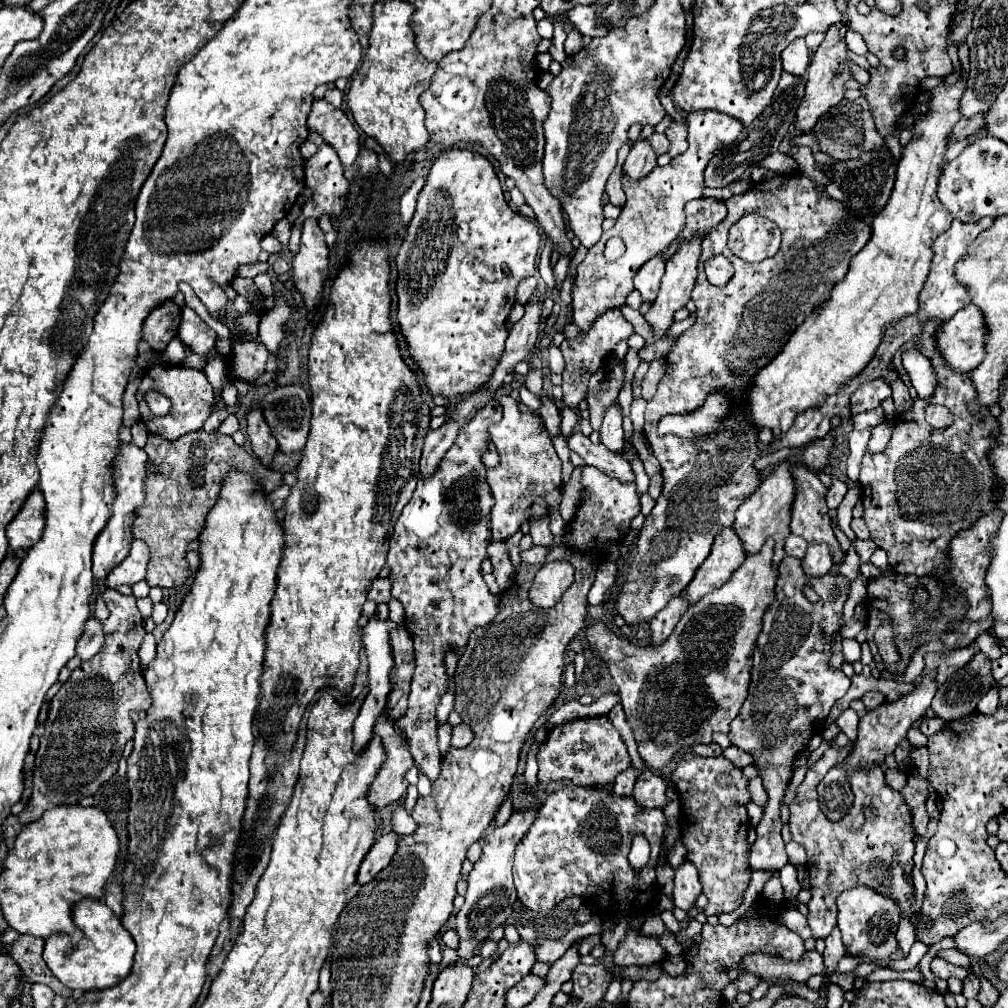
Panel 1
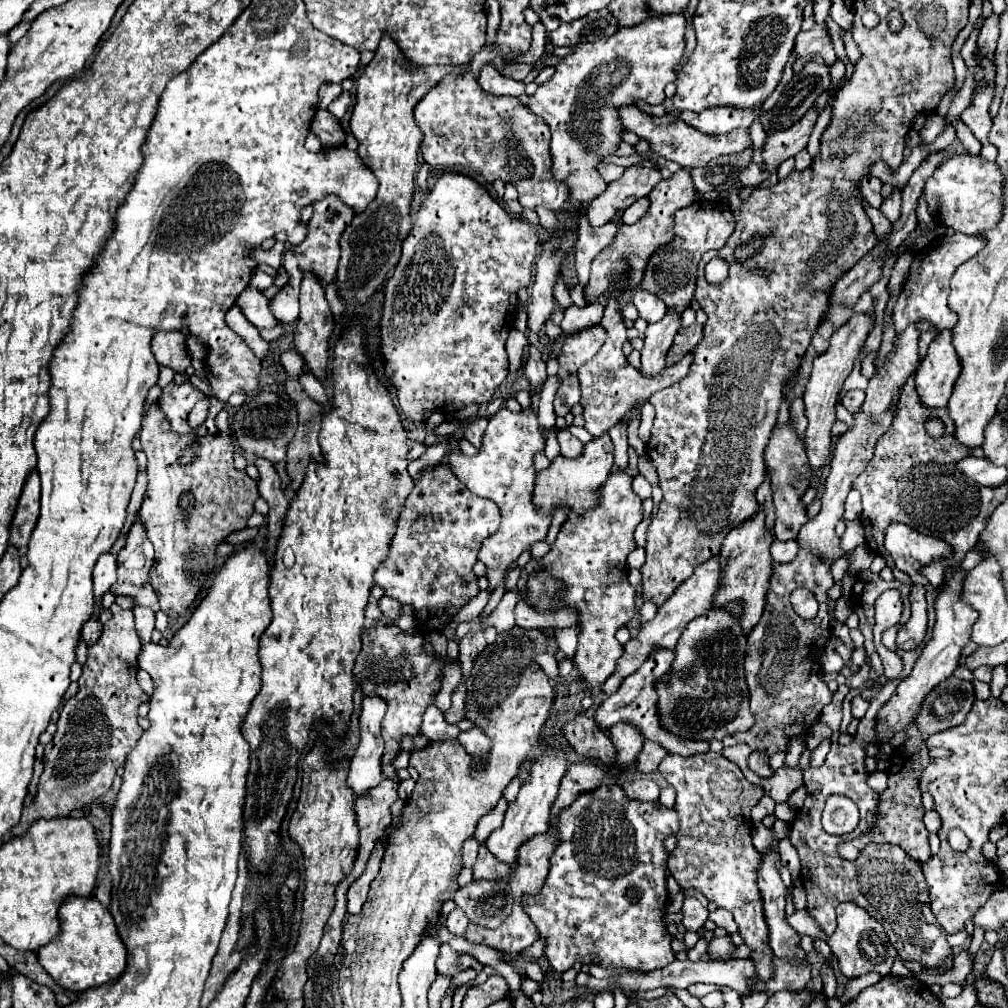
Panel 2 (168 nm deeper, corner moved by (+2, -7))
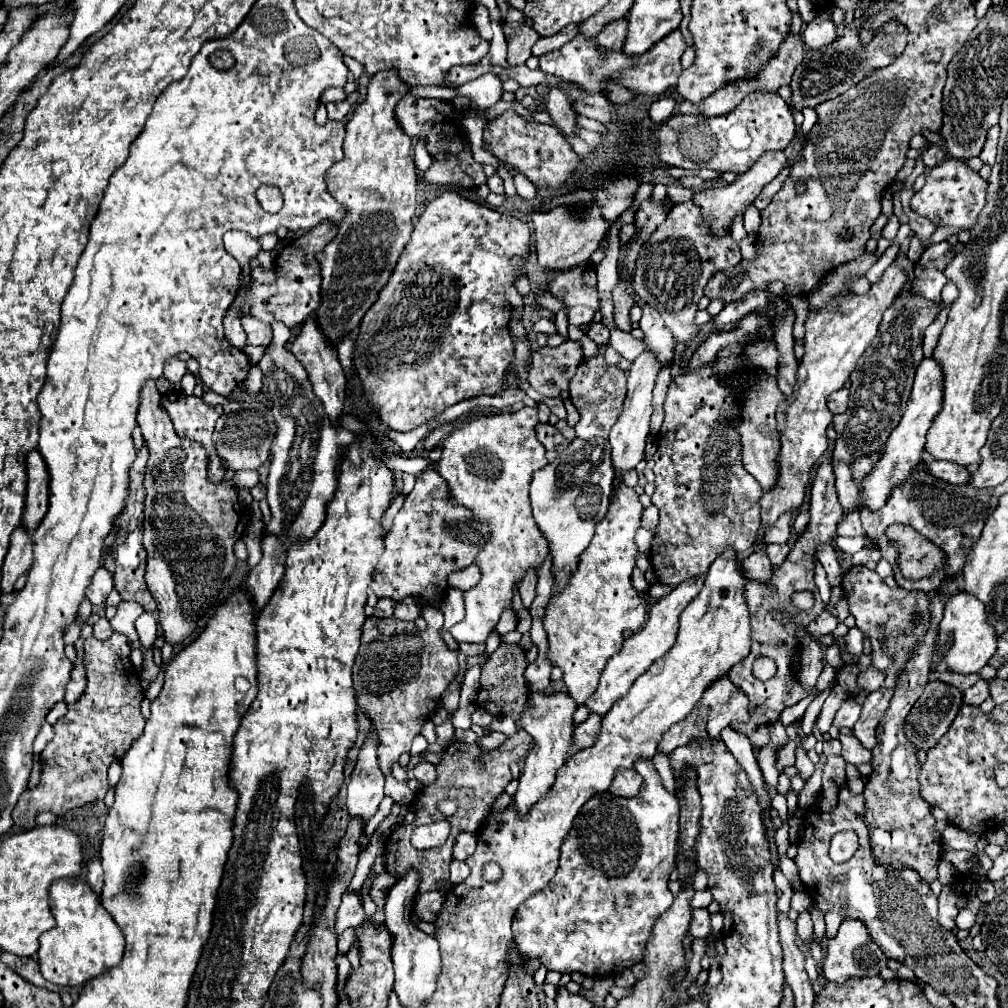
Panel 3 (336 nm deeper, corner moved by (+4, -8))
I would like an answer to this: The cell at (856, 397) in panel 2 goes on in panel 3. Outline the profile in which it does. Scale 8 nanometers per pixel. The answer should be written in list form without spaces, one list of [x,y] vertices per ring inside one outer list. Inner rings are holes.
[[[842,388],[838,392],[832,392],[832,396],[828,396],[828,408],[832,410],[832,414],[846,412],[846,408],[848,408],[848,390]]]

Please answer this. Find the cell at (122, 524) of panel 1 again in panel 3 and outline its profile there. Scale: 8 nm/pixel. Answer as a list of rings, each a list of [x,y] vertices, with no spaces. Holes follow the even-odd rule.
[[[100,568],[94,576],[90,586],[86,588],[86,598],[94,604],[94,606],[104,606],[110,590],[112,590],[114,582],[112,582],[112,574],[106,568]]]

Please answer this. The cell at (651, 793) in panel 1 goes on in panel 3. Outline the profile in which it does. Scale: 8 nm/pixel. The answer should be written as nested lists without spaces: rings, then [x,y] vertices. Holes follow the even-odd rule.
[[[620,768],[620,770],[616,772],[616,778],[612,780],[612,784],[610,784],[608,790],[610,790],[614,796],[632,798],[632,796],[638,796],[640,786],[642,786],[640,774],[638,774],[634,768],[630,768],[630,770]]]

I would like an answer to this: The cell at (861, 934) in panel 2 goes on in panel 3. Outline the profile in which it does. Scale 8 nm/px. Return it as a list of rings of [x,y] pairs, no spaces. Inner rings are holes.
[[[848,918],[840,926],[838,934],[826,942],[822,976],[828,982],[836,982],[836,984],[842,984],[848,978],[858,978],[858,976],[878,976],[880,970],[886,966],[886,960],[888,958],[884,956],[884,952],[880,952],[880,948],[876,948],[876,944],[872,944],[872,940],[868,940],[868,932],[866,932],[864,924],[860,924],[860,920]]]

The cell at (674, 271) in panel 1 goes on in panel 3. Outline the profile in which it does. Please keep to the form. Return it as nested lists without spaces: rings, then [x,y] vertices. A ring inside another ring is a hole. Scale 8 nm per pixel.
[[[642,352],[630,368],[628,374],[628,394],[624,400],[624,410],[618,418],[618,422],[612,426],[610,432],[610,448],[612,448],[612,464],[616,470],[616,478],[614,478],[614,488],[622,484],[622,474],[636,468],[636,464],[640,460],[644,460],[644,446],[646,446],[646,438],[650,434],[650,416],[652,416],[652,390],[654,390],[654,382],[658,376],[660,368],[656,368],[656,364],[652,364],[652,356],[648,356],[646,352]]]

